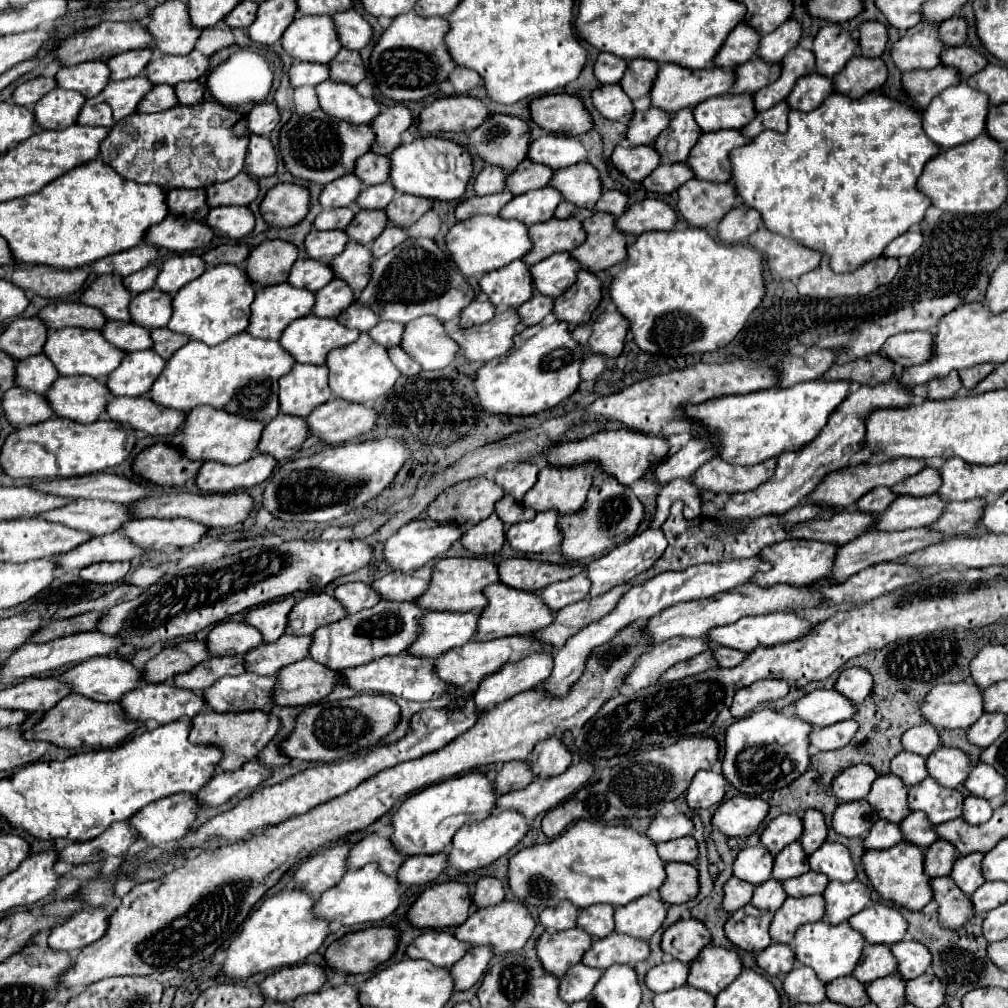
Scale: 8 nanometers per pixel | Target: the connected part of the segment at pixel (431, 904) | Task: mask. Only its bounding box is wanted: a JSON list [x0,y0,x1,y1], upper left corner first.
[406,882,472,930]

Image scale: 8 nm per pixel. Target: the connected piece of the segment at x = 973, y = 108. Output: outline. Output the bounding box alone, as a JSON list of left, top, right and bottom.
[922,82,988,150]

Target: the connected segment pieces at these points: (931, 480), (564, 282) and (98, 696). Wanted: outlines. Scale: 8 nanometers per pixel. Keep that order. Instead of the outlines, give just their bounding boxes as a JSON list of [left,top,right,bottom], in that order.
[[892,466,942,496],[530,252,580,298],[60,656,142,702]]

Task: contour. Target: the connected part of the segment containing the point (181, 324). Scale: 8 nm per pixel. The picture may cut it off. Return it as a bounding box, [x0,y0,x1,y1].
[168,264,254,346]

